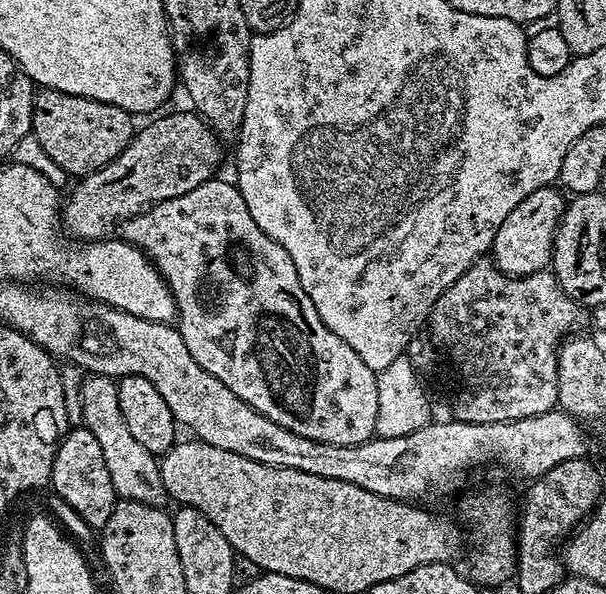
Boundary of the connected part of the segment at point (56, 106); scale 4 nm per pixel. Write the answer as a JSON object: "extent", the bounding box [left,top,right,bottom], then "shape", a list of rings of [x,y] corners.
{"extent":[32,88,134,176],"shape":[[[43,88],[32,99],[32,133],[42,144],[46,156],[64,170],[65,175],[83,176],[110,164],[130,144],[134,133],[133,115],[114,104]]]}

